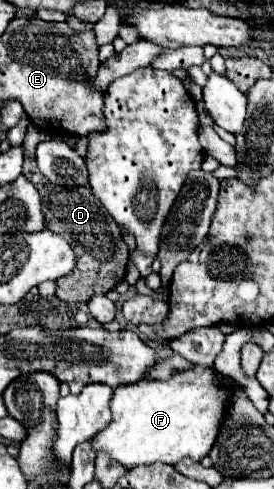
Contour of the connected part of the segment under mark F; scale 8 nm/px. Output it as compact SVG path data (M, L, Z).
M194 367L168 381L134 383L134 387L114 389L110 409L112 421L90 439L94 453L106 453L126 469L138 465L176 465L190 457L200 461L210 453L228 403L228 389L216 381L212 367Z

